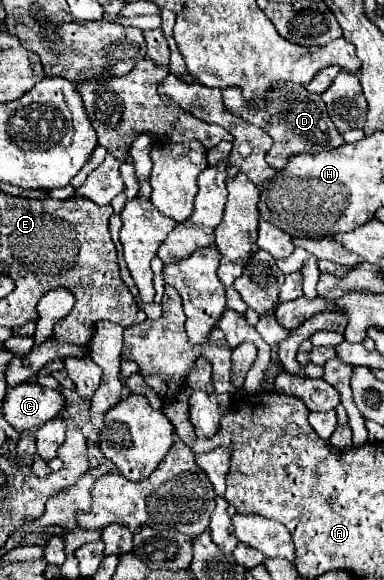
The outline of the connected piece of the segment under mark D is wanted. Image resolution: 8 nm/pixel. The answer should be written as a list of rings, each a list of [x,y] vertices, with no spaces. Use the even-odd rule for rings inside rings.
[[[292,84],[278,86],[276,90],[272,90],[272,94],[268,94],[268,102],[262,102],[262,106],[258,106],[258,104],[252,106],[248,100],[244,100],[242,90],[226,88],[224,90],[224,106],[232,114],[254,122],[256,126],[260,126],[262,130],[266,130],[272,136],[274,146],[266,154],[266,162],[274,170],[284,170],[290,156],[334,150],[344,144],[344,138],[332,124],[322,98],[316,94],[310,94],[304,86],[292,86]],[[280,124],[284,124],[284,126],[280,126]]]

